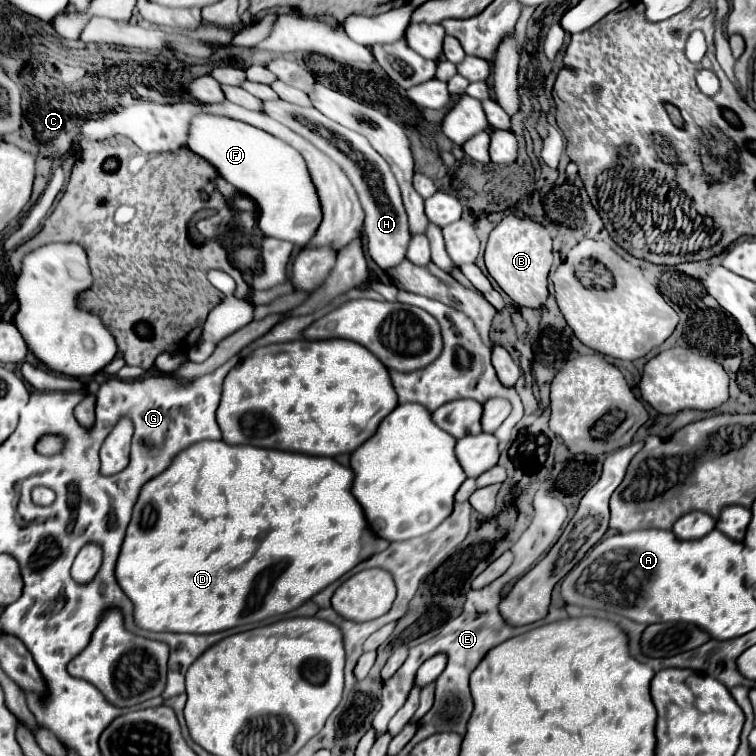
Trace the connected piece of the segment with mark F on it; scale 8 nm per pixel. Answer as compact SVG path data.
M199 115L191 123L187 147L209 161L239 193L255 201L259 229L265 237L291 241L299 247L309 243L321 223L321 205L317 203L317 191L313 191L305 159L291 145L249 123L219 115Z

